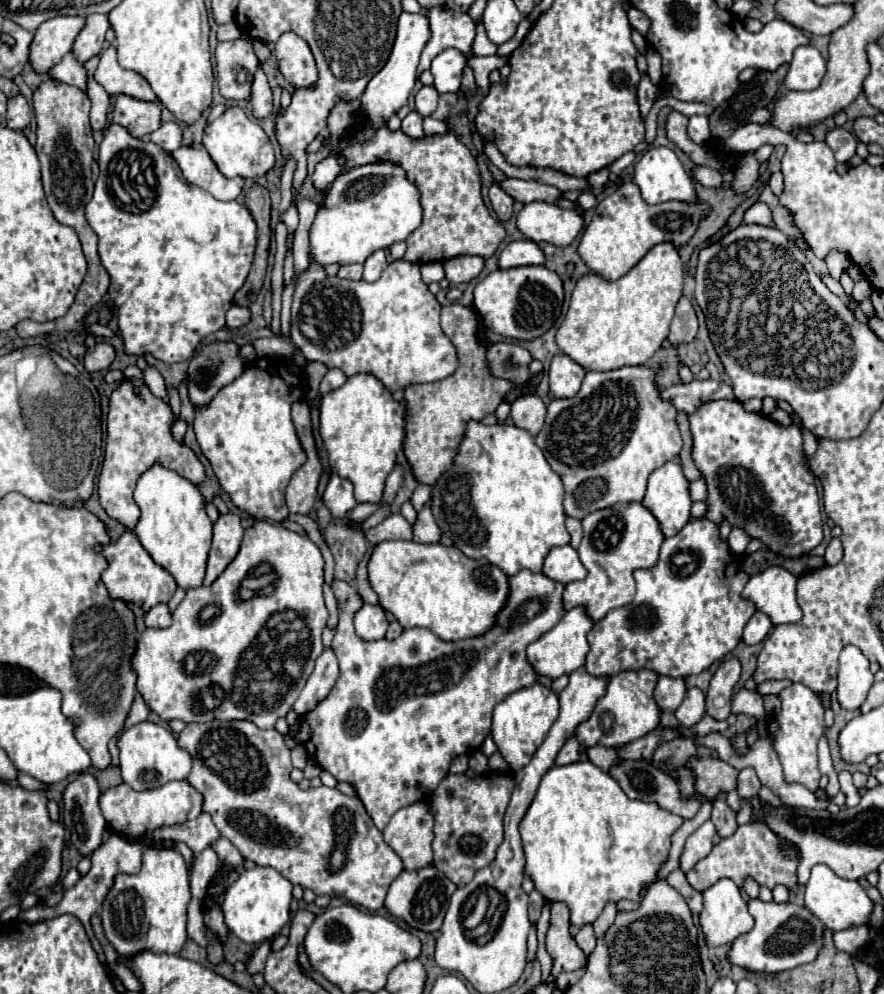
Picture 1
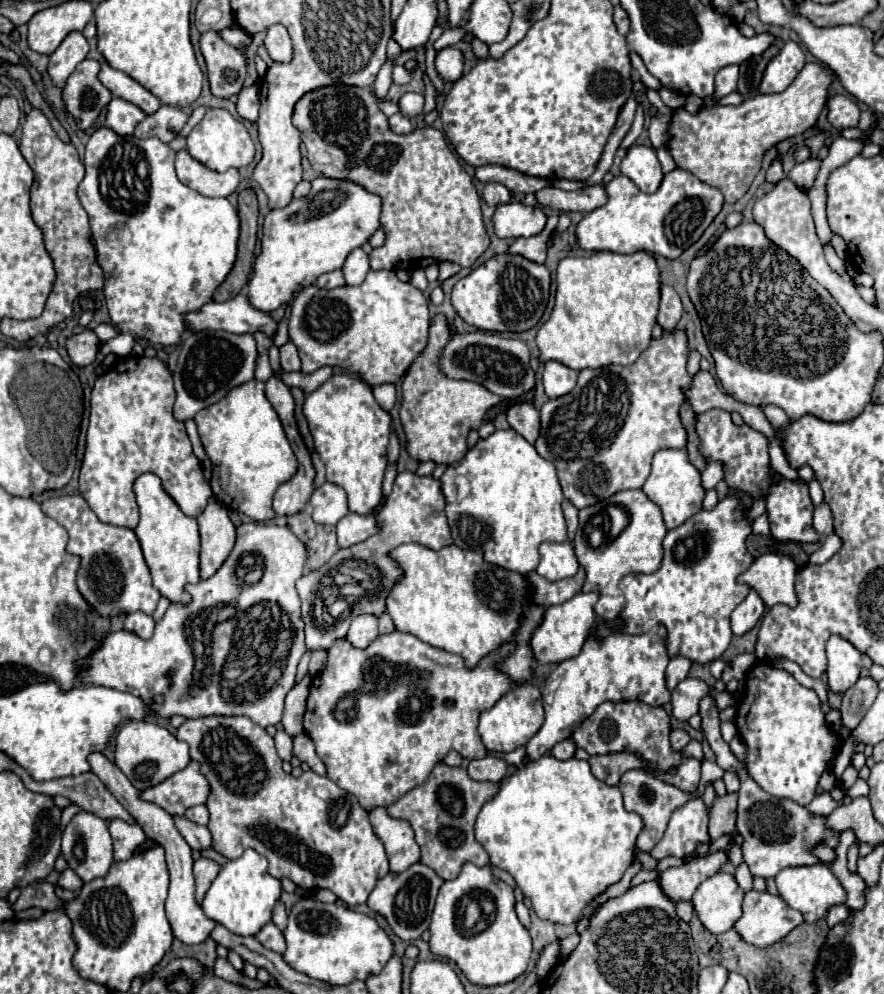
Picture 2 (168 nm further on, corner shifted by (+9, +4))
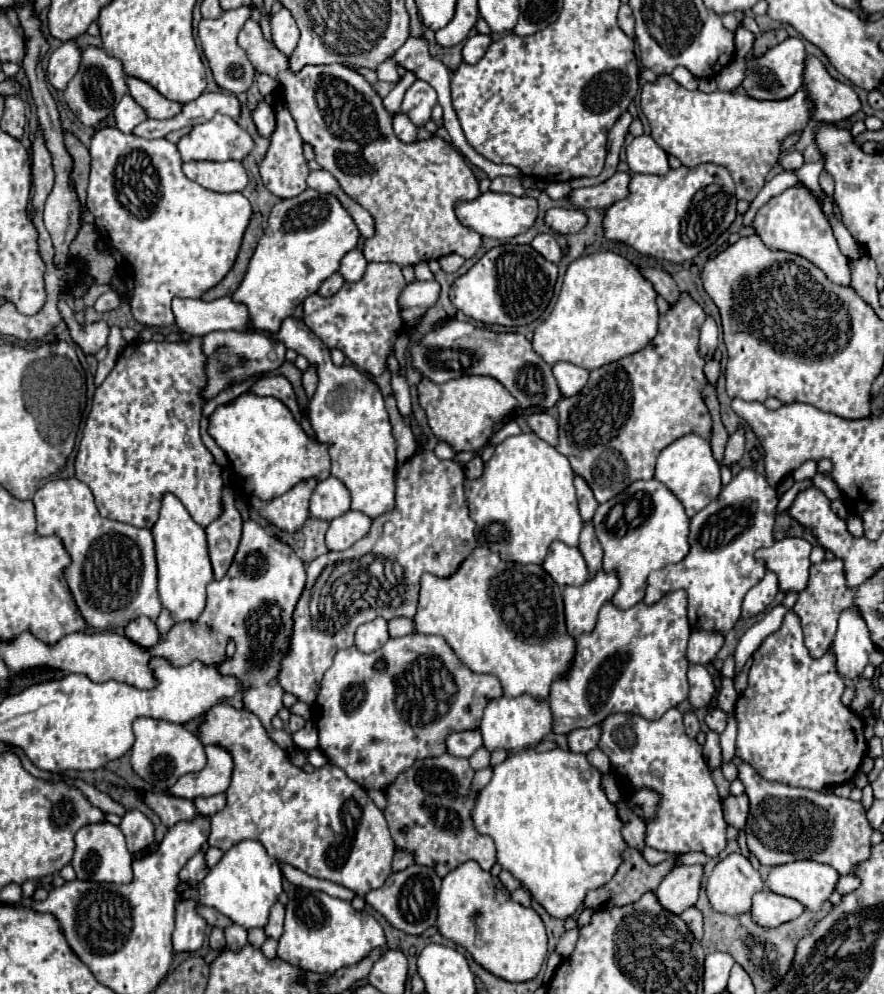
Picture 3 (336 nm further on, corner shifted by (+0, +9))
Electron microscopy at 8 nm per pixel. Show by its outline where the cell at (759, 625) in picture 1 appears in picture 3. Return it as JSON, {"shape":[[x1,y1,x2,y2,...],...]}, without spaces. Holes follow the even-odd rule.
{"shape":[[768,571,766,577,746,593,744,603,742,603,742,617,748,619,766,611,772,605,776,593,778,593,778,577,776,573]]}

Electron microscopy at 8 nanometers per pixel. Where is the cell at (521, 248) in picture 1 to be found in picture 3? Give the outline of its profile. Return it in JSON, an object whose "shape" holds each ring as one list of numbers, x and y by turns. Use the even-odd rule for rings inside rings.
{"shape":[[540,233,540,235,536,235,534,237,534,241,530,243,544,259,548,259,548,261,552,261,552,263,558,263,560,259,562,259,562,249,560,249,560,245,558,245,558,241,556,241,556,235,552,235,552,233]]}

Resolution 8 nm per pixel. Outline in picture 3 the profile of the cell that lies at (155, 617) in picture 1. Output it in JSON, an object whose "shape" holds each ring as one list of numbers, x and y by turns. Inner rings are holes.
{"shape":[[138,617,138,619,130,621,124,635,142,649,152,649,160,639,156,625,146,617]]}

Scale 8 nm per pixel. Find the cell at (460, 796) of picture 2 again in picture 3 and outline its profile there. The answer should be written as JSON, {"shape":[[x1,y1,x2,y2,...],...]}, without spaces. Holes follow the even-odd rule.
{"shape":[[442,753,438,757,416,761,384,789,384,817,396,849,412,853,414,863,432,867,438,877,444,877,466,861,476,861,484,871,496,863,494,841,480,835,470,819,470,811,476,801,476,795,470,793,472,777,474,769,468,759]]}

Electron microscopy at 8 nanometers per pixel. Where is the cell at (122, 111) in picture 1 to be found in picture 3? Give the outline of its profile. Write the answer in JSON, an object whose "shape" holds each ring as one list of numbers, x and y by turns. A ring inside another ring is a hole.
{"shape":[[126,93,122,97,122,101,116,105,114,109,114,117,116,117,116,127,122,133,130,133,136,125,140,125,146,119,144,109]]}

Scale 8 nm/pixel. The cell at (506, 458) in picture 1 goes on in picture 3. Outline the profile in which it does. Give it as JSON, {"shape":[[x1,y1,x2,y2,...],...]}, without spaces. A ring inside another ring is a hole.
{"shape":[[520,433,504,439,496,449,492,459,484,465,480,479,466,479,466,497,470,507,470,517,476,521,476,541,490,551,496,551,506,561,514,563,538,563,542,565,546,553,554,541,562,541,570,547,578,547,578,537,582,531,582,517,578,513,576,491,572,485,574,471,568,459,550,447,546,441,534,433]]}

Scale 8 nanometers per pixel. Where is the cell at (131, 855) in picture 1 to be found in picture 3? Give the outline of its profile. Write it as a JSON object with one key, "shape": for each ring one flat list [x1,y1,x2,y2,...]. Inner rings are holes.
{"shape":[[128,811,122,817,120,829,122,829,124,837,126,837,130,853,142,851,150,843,154,843,154,825,142,811]]}

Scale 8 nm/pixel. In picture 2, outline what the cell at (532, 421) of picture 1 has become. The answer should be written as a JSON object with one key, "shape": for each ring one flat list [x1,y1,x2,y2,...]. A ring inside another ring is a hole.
{"shape":[[517,402,507,408,509,426,519,432,527,442,535,442,539,436,539,410,531,402]]}

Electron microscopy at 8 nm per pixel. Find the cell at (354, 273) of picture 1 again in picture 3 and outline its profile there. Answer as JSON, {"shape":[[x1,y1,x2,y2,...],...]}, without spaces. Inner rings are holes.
{"shape":[[334,273,334,275,330,275,322,285,320,285,320,289,318,289,318,295,322,295,322,297,330,297,330,295,334,295,340,287,342,287,342,283,344,283,344,279,342,279,342,275,338,275,338,273]]}

